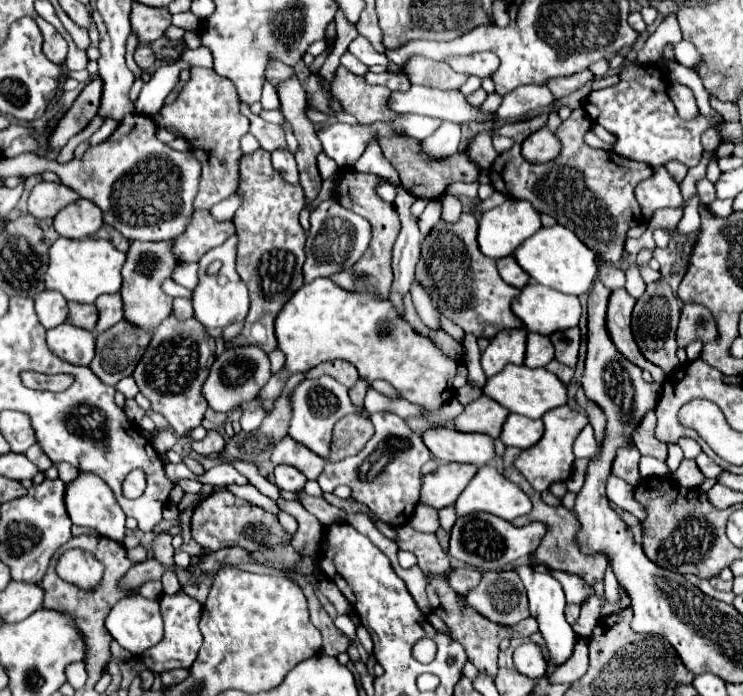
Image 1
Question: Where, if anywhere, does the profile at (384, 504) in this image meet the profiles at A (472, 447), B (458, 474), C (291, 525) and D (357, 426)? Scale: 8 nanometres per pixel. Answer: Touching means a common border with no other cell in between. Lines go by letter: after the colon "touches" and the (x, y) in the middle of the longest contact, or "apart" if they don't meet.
A: touches (426, 446)
B: touches (419, 488)
C: apart
D: touches (365, 444)

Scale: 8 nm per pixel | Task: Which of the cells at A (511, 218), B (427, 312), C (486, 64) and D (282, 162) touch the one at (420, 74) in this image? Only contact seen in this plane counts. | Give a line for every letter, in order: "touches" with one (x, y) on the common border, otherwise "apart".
A: apart
B: apart
C: touches (454, 69)
D: apart

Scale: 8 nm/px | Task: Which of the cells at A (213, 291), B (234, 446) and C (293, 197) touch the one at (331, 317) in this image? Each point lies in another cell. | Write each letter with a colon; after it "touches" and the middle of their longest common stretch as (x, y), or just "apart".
A: apart
B: touches (284, 383)
C: touches (277, 316)

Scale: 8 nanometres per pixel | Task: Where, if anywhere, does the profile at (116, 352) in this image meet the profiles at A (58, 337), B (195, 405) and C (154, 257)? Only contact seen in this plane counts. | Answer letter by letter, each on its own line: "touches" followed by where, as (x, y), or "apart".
A: touches (94, 350)
B: touches (142, 354)
C: touches (136, 326)

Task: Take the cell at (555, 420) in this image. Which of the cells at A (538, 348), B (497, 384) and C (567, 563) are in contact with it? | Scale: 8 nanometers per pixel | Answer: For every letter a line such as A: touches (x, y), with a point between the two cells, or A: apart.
A: apart
B: touches (551, 409)
C: touches (523, 474)

